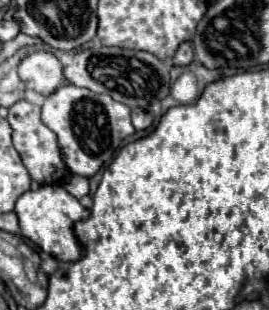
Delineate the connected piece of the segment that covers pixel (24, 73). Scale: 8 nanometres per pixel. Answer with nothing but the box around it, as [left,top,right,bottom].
[18,51,64,95]

